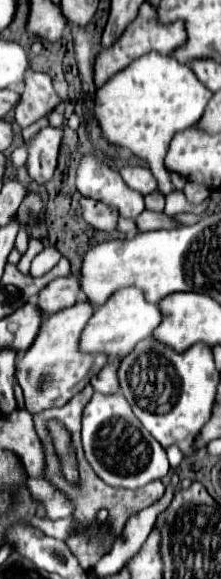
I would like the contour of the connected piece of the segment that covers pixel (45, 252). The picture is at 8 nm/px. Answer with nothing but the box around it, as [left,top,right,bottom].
[30,247,62,277]

